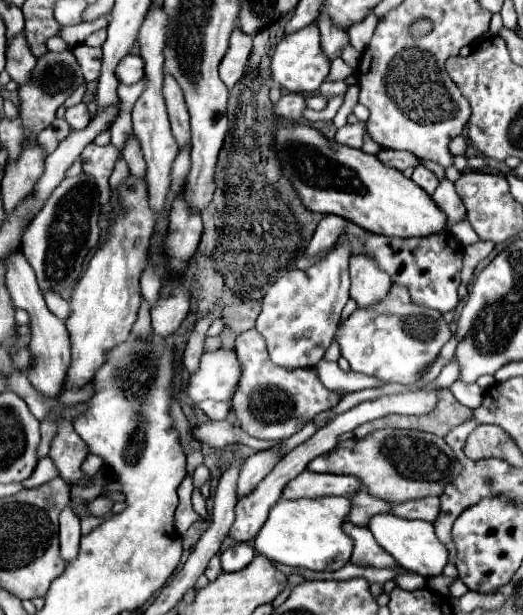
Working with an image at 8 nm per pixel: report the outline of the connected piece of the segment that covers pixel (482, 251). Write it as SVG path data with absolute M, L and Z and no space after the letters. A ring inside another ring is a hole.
M478 241L478 243L470 245L470 247L466 247L466 251L464 251L464 269L462 269L462 281L464 283L470 283L474 267L482 259L486 259L492 249L494 249L494 243L490 243L490 241Z

